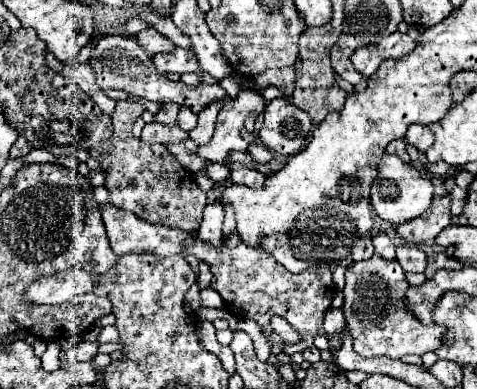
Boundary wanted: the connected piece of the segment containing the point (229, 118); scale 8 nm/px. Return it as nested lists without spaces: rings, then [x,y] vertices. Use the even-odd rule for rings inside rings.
[[[242,89],[236,99],[230,99],[220,109],[214,137],[210,139],[210,143],[206,143],[198,149],[198,155],[208,161],[222,163],[224,157],[228,155],[228,151],[246,151],[250,147],[250,143],[240,133],[244,127],[244,121],[250,115],[262,117],[264,109],[266,109],[266,99],[260,91]]]

